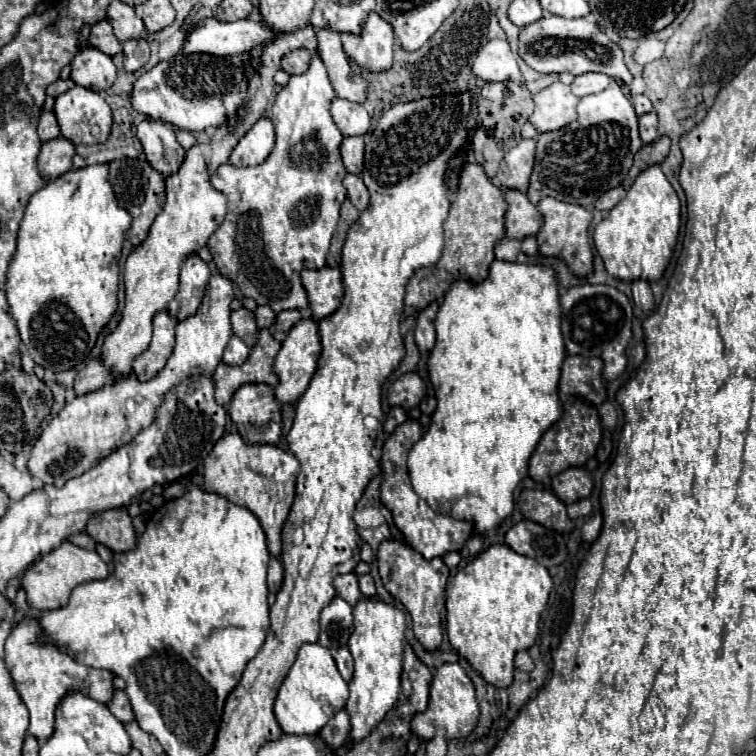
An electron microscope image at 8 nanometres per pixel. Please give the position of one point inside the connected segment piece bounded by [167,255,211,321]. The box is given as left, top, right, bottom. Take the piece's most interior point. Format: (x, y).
(194, 272)

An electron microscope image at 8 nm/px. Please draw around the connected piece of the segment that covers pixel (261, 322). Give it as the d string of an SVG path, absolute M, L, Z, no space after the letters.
M261 305L261 307L257 307L255 317L257 317L257 325L259 325L259 329L263 329L263 327L271 329L271 327L275 325L275 313L273 313L273 309L269 309L269 305Z

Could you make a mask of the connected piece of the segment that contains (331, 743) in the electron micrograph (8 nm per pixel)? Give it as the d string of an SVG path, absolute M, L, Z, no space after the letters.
M345 709L337 711L337 713L329 719L329 723L319 731L321 741L323 741L329 749L333 749L333 751L337 751L339 747L345 745L347 735L349 735L349 717L347 717Z

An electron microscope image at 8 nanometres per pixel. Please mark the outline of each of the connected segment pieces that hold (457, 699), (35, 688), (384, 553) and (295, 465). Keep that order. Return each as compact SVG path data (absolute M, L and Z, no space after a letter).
M445 663L433 675L427 711L413 717L411 729L423 741L435 737L435 733L439 731L445 731L447 739L465 739L477 727L477 719L479 719L479 703L475 697L475 685L471 683L471 679L467 677L465 669L459 663Z
M25 617L23 623L11 631L11 635L5 643L5 653L7 653L5 655L7 671L11 673L13 685L31 715L31 723L29 723L27 733L37 737L39 743L45 743L53 735L55 707L67 693L79 691L79 693L83 693L95 701L101 701L101 703L109 703L113 697L113 683L111 683L113 673L111 671L79 665L69 655L61 653L59 649L41 643L39 641L39 625L31 617Z
M389 539L383 541L377 553L379 575L385 589L391 593L395 601L399 601L411 615L413 633L425 651L437 651L443 639L441 631L441 607L445 605L445 583L449 577L449 569L441 559L423 559L413 549Z
M229 433L217 441L213 451L203 463L205 467L205 485L207 493L217 493L229 497L235 505L245 505L265 529L269 553L273 557L281 555L281 529L289 515L293 497L295 497L295 479L299 475L299 461L273 445L247 445L239 433Z

